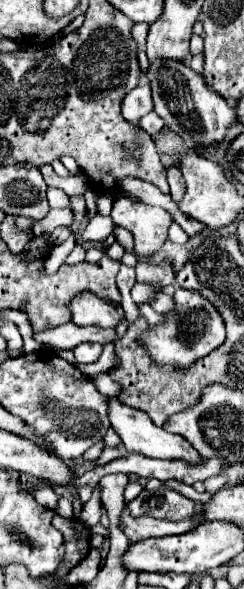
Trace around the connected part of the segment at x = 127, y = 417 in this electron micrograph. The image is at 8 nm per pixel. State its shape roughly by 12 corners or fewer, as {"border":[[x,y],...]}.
{"border":[[108,398],[112,428],[130,452],[198,462],[178,434]]}

